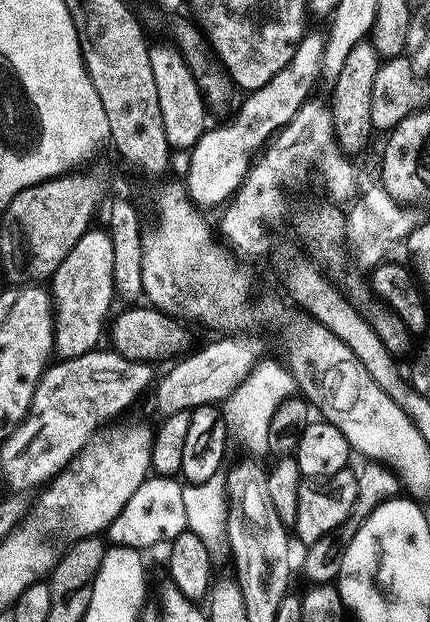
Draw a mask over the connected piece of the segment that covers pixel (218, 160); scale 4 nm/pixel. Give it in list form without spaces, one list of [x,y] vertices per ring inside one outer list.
[[[305,32],[297,45],[294,57],[280,69],[264,86],[249,92],[234,121],[205,130],[204,135],[191,148],[190,165],[184,183],[190,198],[198,195],[204,199],[216,199],[220,204],[227,202],[236,192],[251,167],[253,157],[273,138],[281,128],[290,122],[301,105],[311,98],[316,81],[321,78],[321,61],[325,36],[320,32]]]

